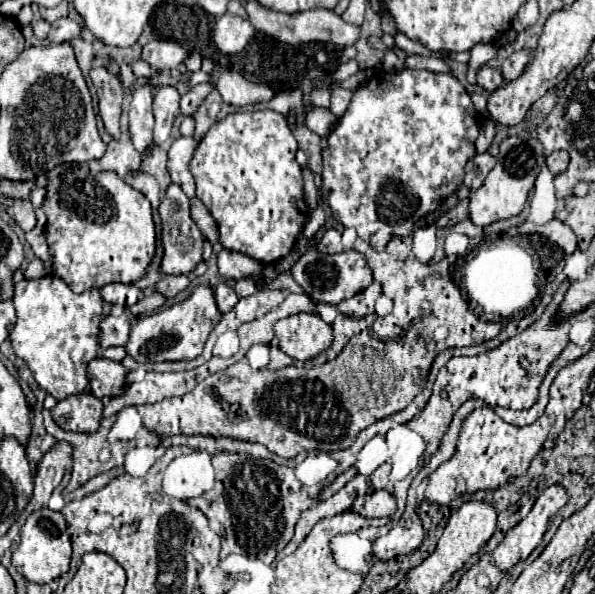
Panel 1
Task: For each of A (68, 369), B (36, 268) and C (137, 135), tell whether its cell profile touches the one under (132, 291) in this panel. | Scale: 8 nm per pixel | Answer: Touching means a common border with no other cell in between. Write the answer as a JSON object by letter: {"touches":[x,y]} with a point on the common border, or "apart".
{"A":{"touches":[100,295]},"B":"apart","C":"apart"}

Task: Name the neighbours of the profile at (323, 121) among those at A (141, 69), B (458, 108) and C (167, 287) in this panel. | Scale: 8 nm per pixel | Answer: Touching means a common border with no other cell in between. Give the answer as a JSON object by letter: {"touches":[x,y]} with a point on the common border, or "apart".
{"A":"apart","B":{"touches":[332,126]},"C":"apart"}

